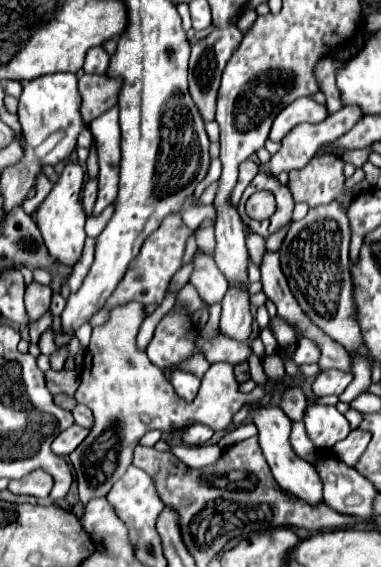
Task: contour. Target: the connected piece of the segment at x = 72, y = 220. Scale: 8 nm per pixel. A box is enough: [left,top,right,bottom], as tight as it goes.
[34,162,86,266]

